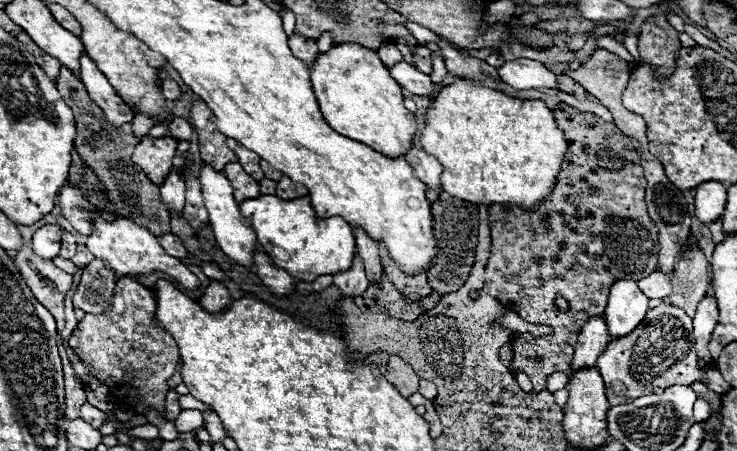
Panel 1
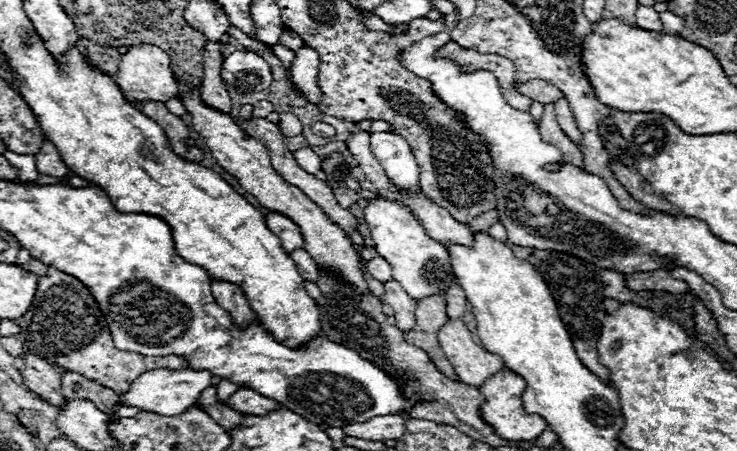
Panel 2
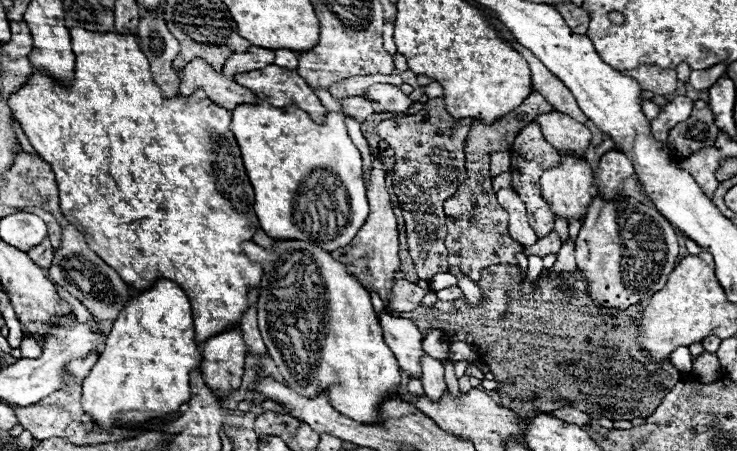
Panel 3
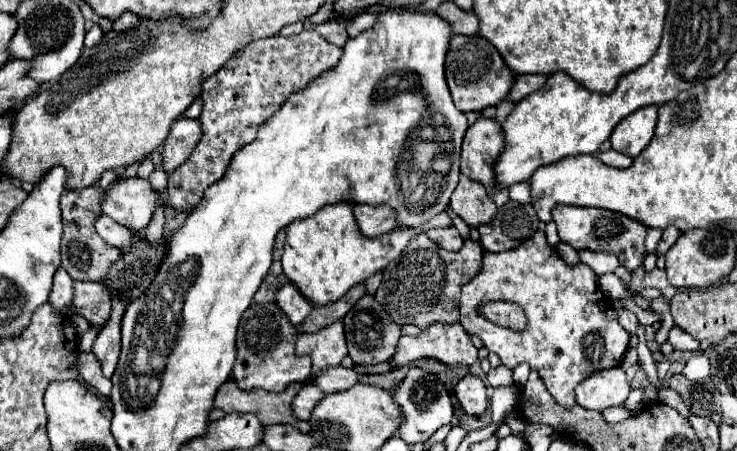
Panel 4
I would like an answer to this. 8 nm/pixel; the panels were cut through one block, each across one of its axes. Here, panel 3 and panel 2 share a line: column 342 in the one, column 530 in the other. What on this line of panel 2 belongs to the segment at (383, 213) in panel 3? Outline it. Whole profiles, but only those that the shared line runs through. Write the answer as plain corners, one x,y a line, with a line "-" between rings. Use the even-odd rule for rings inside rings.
512,244
510,248
514,250
514,256
534,264
538,274
542,278
546,278
546,284
558,304
562,322
566,324
570,338
574,340
578,358
582,360
582,364
586,364
586,368
590,368
590,372
598,372
598,376
602,376
602,380
606,380
606,384
610,384
610,370
598,362
598,350
594,350
600,330
602,330
602,320
606,316
604,306
602,306
604,284
600,280
598,268
594,268
594,264
586,264
586,260
578,260
576,256
564,254
564,252
546,252
546,250
524,248
524,246
516,246
516,244

